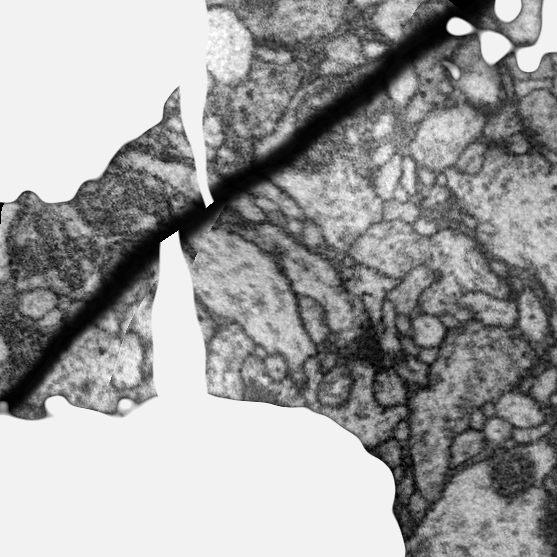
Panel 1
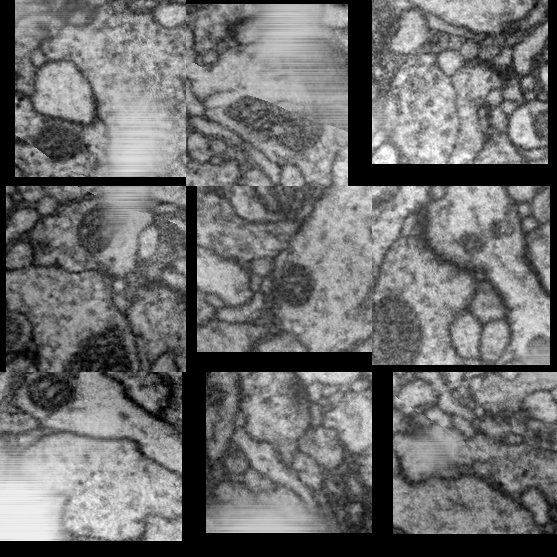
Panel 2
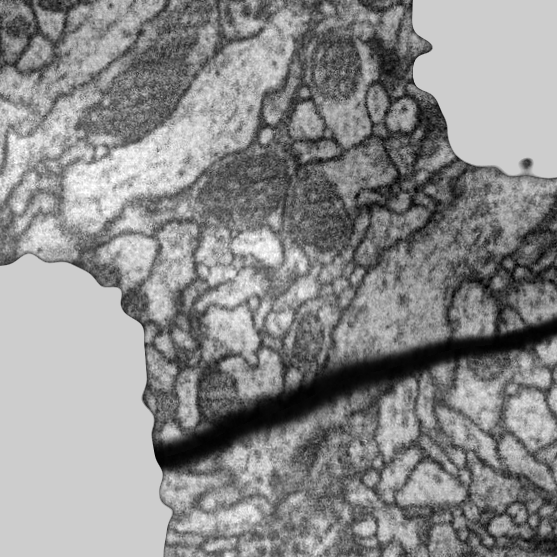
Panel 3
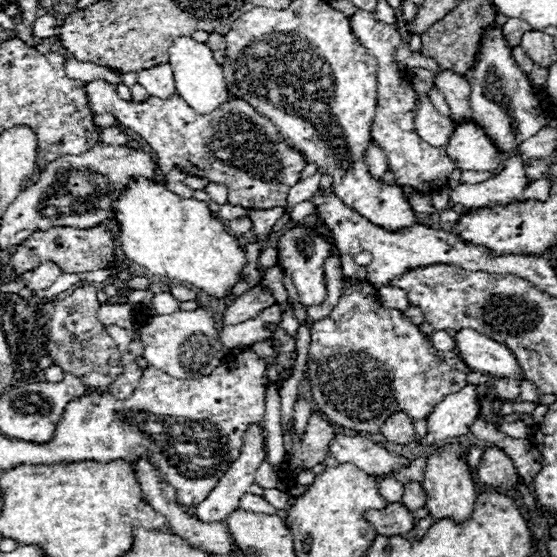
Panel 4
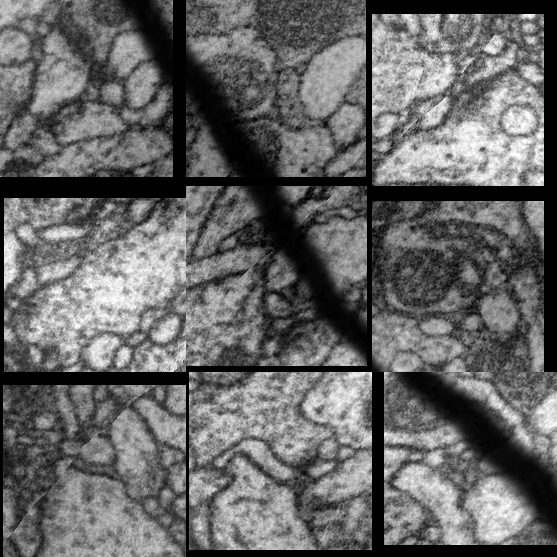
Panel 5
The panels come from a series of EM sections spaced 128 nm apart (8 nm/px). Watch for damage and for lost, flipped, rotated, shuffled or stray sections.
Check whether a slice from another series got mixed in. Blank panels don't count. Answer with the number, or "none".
3

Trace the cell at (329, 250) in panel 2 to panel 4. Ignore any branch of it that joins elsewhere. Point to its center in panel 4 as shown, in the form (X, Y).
(328, 527)

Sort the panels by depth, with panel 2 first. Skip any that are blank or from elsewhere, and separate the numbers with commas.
2, 4, 5, 1

